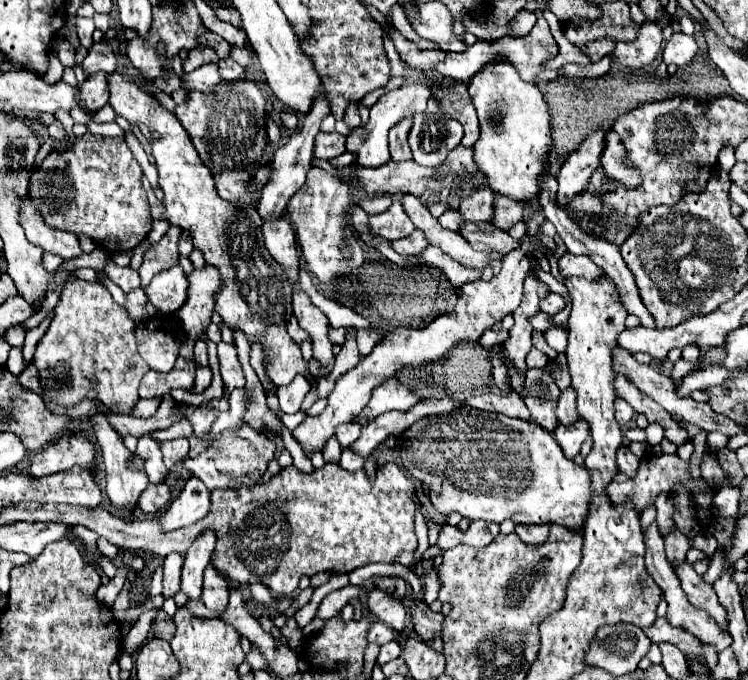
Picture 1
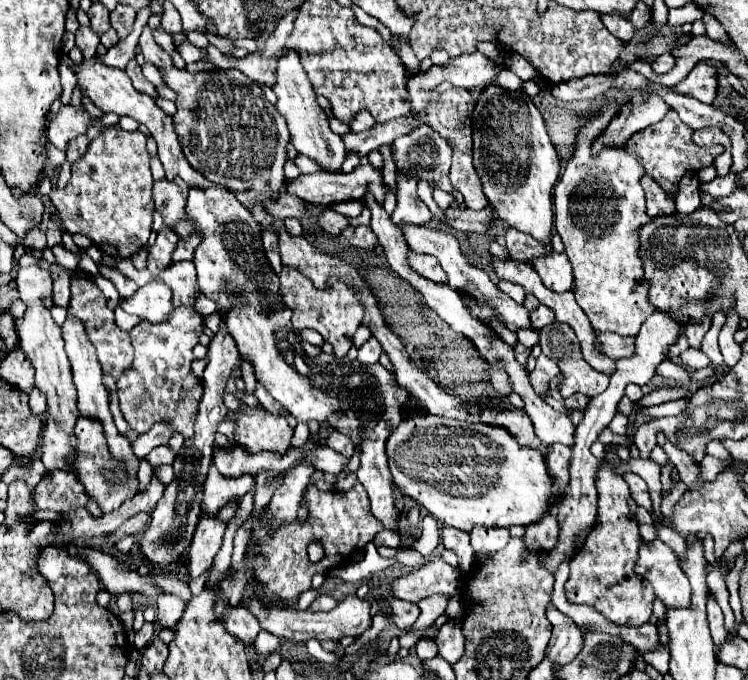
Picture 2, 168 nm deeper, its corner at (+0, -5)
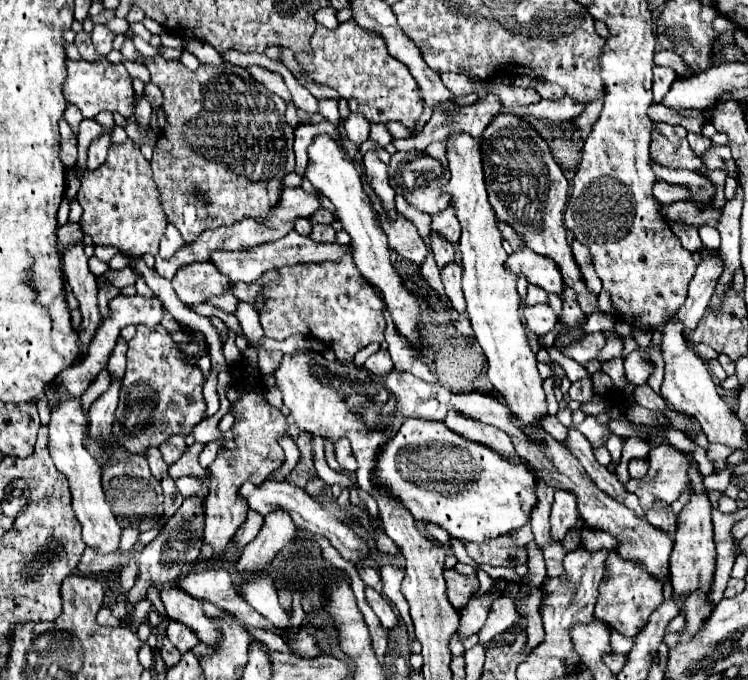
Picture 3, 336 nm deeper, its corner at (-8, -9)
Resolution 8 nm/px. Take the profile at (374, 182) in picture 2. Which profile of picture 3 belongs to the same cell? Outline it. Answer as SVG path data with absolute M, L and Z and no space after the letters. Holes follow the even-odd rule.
M283 188L281 192L281 198L279 198L279 204L275 204L275 208L271 208L271 212L267 212L267 216L263 218L263 222L257 222L255 218L243 218L241 222L235 222L231 226L219 226L219 228L209 228L205 230L195 242L191 244L185 244L179 252L175 252L175 256L163 260L159 256L155 256L155 270L171 280L175 276L175 272L181 268L181 266L187 266L187 264L193 264L193 262L203 262L207 260L207 254L213 252L213 250L241 250L241 248L249 248L249 246L259 246L259 244L267 244L267 242L275 242L283 236L287 236L287 232L293 230L293 222L295 218L307 218L311 216L313 212L319 210L319 194L307 194L303 192L301 188Z

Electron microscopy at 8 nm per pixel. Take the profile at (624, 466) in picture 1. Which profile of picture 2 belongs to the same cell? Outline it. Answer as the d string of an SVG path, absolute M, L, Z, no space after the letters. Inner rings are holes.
M627 472L623 478L625 478L627 484L629 484L629 490L631 490L633 500L635 500L639 506L643 506L643 508L647 508L647 510L651 512L651 500L649 500L649 490L647 490L645 480L643 480L641 476L637 476L637 474L631 474L631 472Z

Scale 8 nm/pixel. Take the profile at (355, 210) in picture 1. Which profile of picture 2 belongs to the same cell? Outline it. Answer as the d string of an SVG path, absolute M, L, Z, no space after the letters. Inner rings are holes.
M327 208L327 210L319 216L319 226L321 226L325 232L329 232L329 234L339 236L341 230L347 228L347 226L351 226L351 224L349 224L349 218L347 218L347 216L341 216L341 214L337 214L335 210Z

